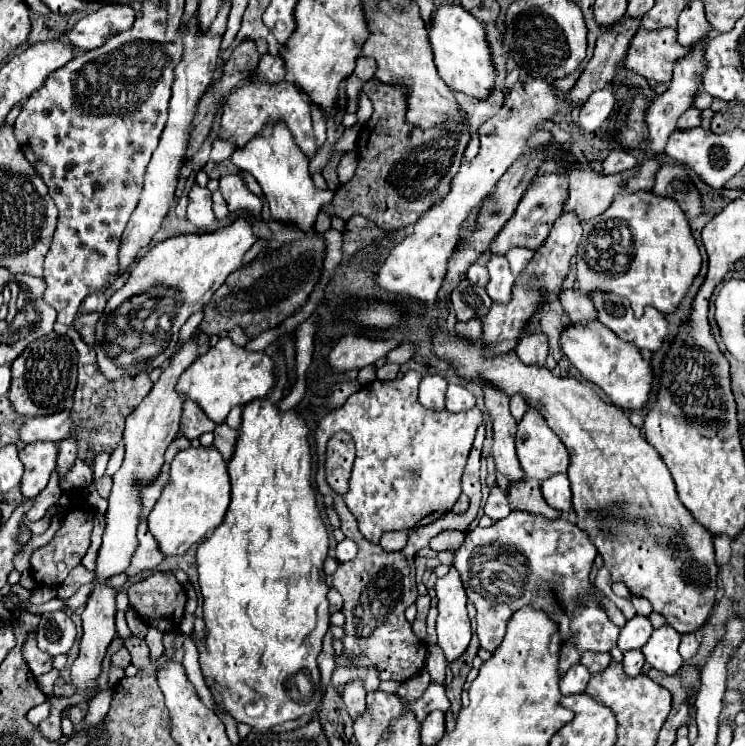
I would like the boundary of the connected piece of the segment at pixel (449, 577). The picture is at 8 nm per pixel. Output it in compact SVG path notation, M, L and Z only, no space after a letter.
M455 566L437 580L435 584L439 598L439 616L437 616L437 644L443 648L449 662L459 658L465 652L471 640L471 622L467 616L467 594Z

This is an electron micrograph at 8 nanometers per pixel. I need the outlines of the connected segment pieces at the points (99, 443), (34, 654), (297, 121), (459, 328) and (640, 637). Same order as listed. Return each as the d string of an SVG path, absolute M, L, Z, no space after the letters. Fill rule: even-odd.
M69 326L67 336L71 336L71 340L75 342L75 348L79 352L79 384L75 390L75 404L71 408L71 418L75 422L75 430L77 430L77 442L79 442L79 458L85 460L87 452L93 450L95 454L107 450L107 454L111 454L117 444L121 442L121 434L125 428L125 418L127 414L131 414L141 400L149 394L153 382L149 380L147 372L139 372L137 376L127 376L127 378L119 378L115 382L111 382L109 378L103 378L103 372L97 366L97 354L93 348L89 348L83 338L79 338L79 330L75 330L75 326Z
M31 636L25 646L23 646L23 656L25 656L25 662L27 666L31 668L31 672L35 676L41 676L45 672L49 672L53 668L53 658L49 654L43 654L39 648L37 648L37 642L35 638Z
M283 80L277 84L247 82L243 86L237 86L223 104L219 136L225 140L233 140L237 146L245 146L263 128L265 122L275 122L275 120L283 120L289 126L297 146L311 158L315 152L317 140L315 140L313 126L311 126L309 106L307 102L303 102L301 92L293 80Z
M473 318L469 322L457 322L455 324L455 334L465 338L471 344L477 344L481 340L481 322L477 318Z
M633 616L631 620L625 622L625 626L621 628L617 646L621 650L631 650L631 648L643 648L649 640L653 632L653 626L649 622L649 618L645 616Z

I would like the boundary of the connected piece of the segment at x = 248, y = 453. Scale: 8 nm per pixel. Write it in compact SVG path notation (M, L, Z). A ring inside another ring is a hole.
M269 396L263 400L253 400L243 406L241 412L241 426L239 438L235 444L235 452L227 462L229 478L231 478L231 504L223 518L223 524L203 540L197 548L197 572L199 572L199 586L203 594L203 618L205 618L205 642L199 648L199 662L203 670L203 678L213 692L215 702L219 702L237 722L245 722L255 728L269 728L275 724L283 724L287 720L297 720L305 714L313 714L319 710L323 700L321 690L321 676L317 668L317 656L321 654L321 640L329 630L329 600L327 600L327 584L323 578L323 562L329 552L329 534L325 522L317 508L317 494L313 488L313 472L311 472L311 448L309 448L309 428L297 408L289 412L281 412L277 402L271 402Z

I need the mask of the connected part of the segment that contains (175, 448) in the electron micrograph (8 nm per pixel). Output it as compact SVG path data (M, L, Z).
M177 436L177 438L171 442L171 446L167 448L167 452L165 452L165 462L171 462L177 452L187 450L187 448L191 448L191 442L189 442L185 436Z

